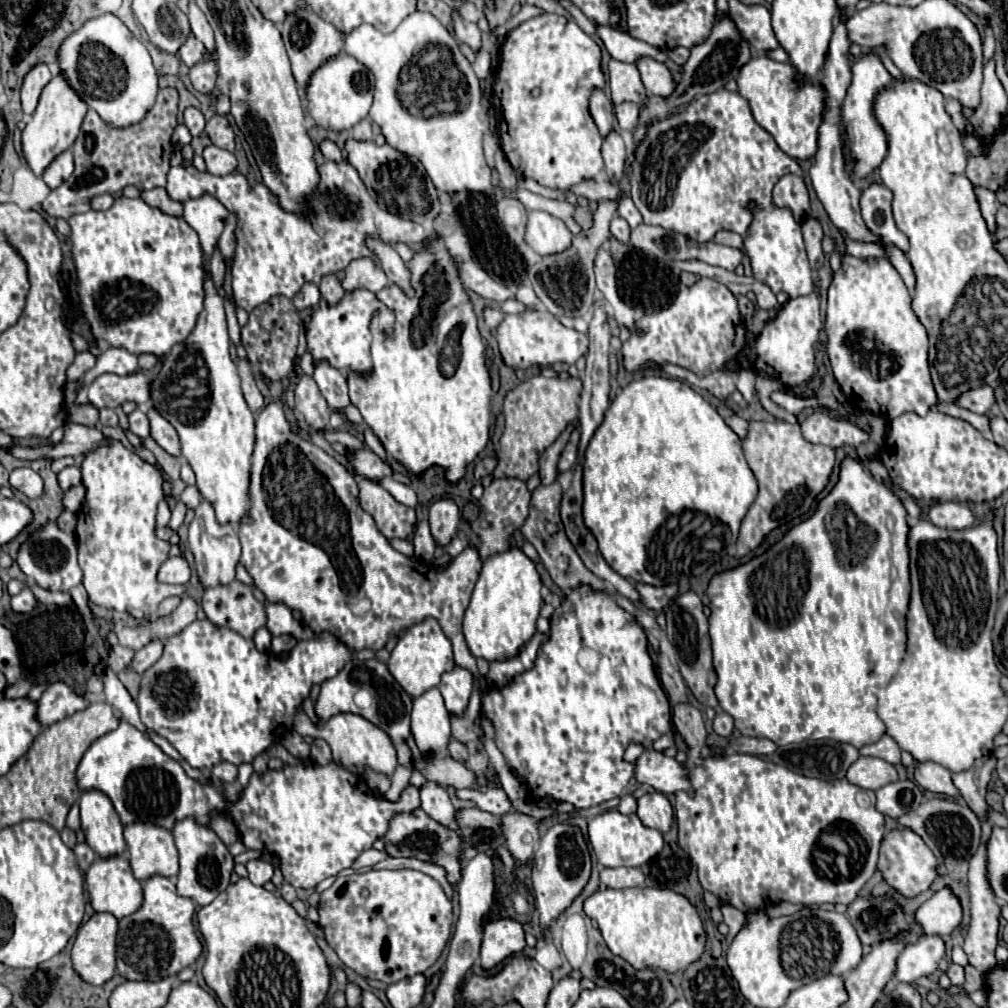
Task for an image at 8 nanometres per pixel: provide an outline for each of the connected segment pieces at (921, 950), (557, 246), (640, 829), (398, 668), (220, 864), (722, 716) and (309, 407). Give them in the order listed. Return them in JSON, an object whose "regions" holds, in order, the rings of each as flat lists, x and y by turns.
{"regions":[[[923,934,915,944,909,944,897,956,895,978,901,982,915,982,937,970,937,962,945,956,945,944,935,934]],[[533,210,527,212,525,242,541,256,557,254,571,246,571,232,559,218,541,210]],[[617,810,603,812,589,820,589,842,597,854,599,864,603,864,607,868,617,868,617,866,639,868,663,850,663,836,659,830,643,826,641,820,637,818,637,814,625,816]],[[425,618,419,624,411,626,397,642,397,646,391,652,391,658,387,662,389,672,393,678,403,686,403,690,411,696,417,698,423,692,439,686,441,674,449,672,455,668,453,662,453,646,447,638,447,634,441,630,441,624,435,618]],[[185,818,175,822,173,838,179,850,179,876,177,876,177,892,185,898,195,900,199,906,207,906,229,886,229,878,233,872,233,856,229,854,227,846,219,840,219,836,209,828,193,822,193,818]],[[717,712,715,720,713,720,713,730,719,736,731,736,731,732,733,732,733,718,727,712]],[[303,376,295,388,295,410,299,410,313,430,323,430,329,424,331,408,317,390,313,378]]]}

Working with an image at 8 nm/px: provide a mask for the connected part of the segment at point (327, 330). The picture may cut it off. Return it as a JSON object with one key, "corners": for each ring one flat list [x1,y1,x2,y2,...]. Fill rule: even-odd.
{"corners":[[355,288,351,292,345,292,345,296,331,306,317,306,311,312,311,318,305,326,305,338,307,338,307,352,313,356,313,366,317,362,329,362,329,366,337,366,345,376,349,374,361,374,369,376,373,372,371,362,371,330,369,324,373,316,379,316,379,328,385,334,393,332,393,310,385,306,373,292,367,288]]}

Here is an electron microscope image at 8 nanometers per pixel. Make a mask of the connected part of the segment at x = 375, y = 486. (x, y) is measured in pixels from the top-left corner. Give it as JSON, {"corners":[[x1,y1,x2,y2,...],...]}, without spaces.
{"corners":[[359,480,359,502,387,538,407,538,415,530,415,510,397,502,379,482]]}

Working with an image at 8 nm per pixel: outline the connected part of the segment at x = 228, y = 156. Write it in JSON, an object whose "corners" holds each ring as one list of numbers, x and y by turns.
{"corners":[[207,146,203,150,203,158,205,158,205,164,207,164,207,172,213,174,213,176,231,174,237,168,235,156,231,152,223,150,223,148,217,148,217,146]]}

